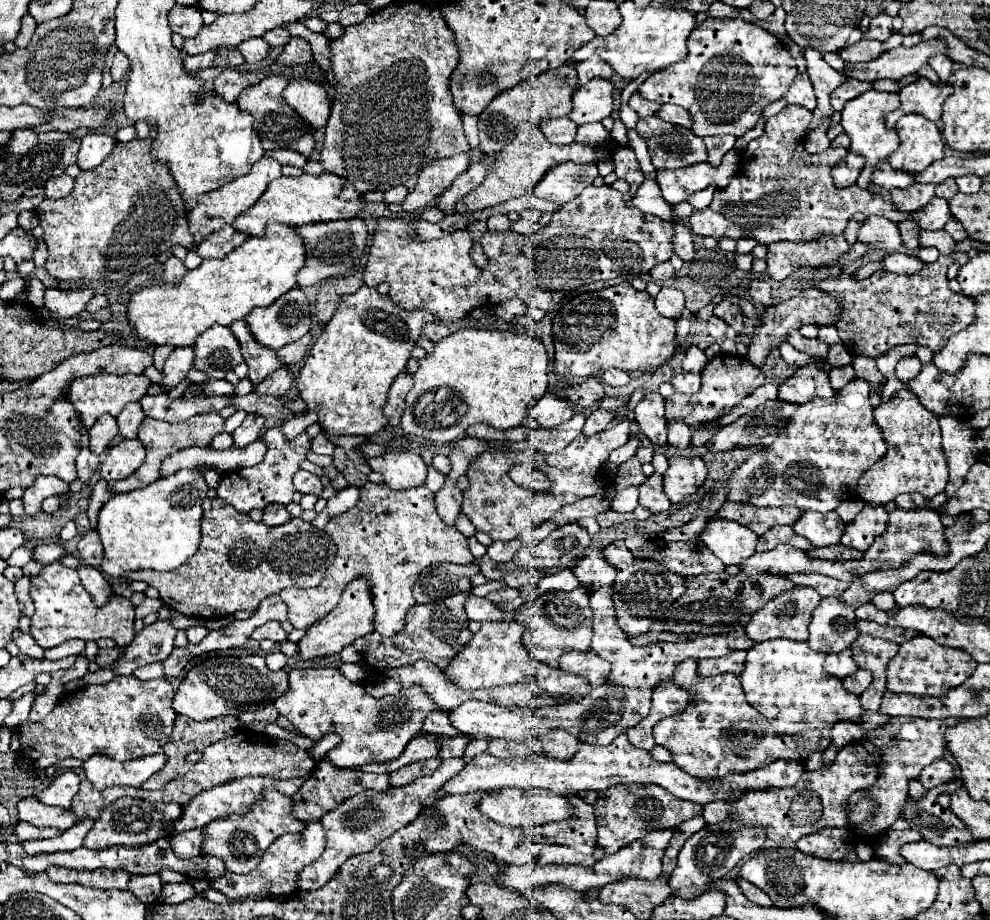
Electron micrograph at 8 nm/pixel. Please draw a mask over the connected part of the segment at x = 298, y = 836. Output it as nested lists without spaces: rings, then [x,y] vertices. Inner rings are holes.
[[[320,821],[306,823],[304,831],[300,833],[286,833],[278,837],[268,851],[264,851],[258,867],[252,873],[238,875],[238,873],[226,873],[224,877],[218,877],[212,881],[212,887],[222,891],[230,899],[240,899],[240,897],[288,897],[296,891],[296,881],[298,881],[298,871],[306,865],[310,865],[314,859],[318,859],[324,851],[324,829]]]

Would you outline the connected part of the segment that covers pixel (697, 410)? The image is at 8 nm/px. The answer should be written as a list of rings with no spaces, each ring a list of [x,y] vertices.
[[[718,355],[712,361],[708,361],[706,369],[702,371],[702,389],[694,395],[684,395],[684,393],[674,393],[666,399],[666,419],[680,419],[688,425],[700,425],[714,421],[722,417],[726,411],[730,411],[734,405],[738,405],[746,395],[750,395],[754,389],[764,385],[764,373],[754,367],[750,361],[744,357],[734,357],[734,355]]]

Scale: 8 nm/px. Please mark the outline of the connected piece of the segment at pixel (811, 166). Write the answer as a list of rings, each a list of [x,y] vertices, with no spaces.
[[[786,105],[778,115],[766,121],[764,135],[750,141],[742,153],[742,169],[728,187],[716,191],[714,201],[704,211],[690,217],[690,227],[702,237],[756,239],[762,245],[776,241],[812,241],[830,235],[842,235],[854,213],[880,215],[894,223],[914,219],[920,229],[942,229],[952,219],[946,199],[930,199],[922,211],[902,213],[894,203],[878,193],[860,187],[834,187],[830,169],[846,155],[846,149],[826,149],[820,155],[808,155],[804,149],[804,131],[812,113],[800,105]]]

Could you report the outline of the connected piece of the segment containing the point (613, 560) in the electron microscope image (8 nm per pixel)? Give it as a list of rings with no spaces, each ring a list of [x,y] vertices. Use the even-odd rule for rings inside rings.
[[[616,541],[616,543],[608,545],[608,547],[604,549],[604,559],[606,559],[612,567],[618,567],[620,563],[632,563],[632,561],[636,561],[636,559],[632,557],[632,553],[626,549],[624,541]]]

